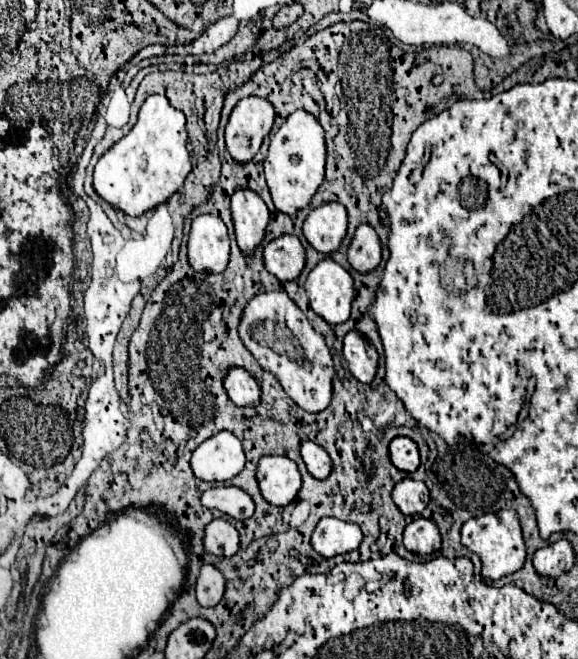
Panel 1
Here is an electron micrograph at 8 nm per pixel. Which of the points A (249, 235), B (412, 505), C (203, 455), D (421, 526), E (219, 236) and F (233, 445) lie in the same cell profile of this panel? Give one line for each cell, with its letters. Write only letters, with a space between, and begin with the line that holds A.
A
B
C F
D
E

